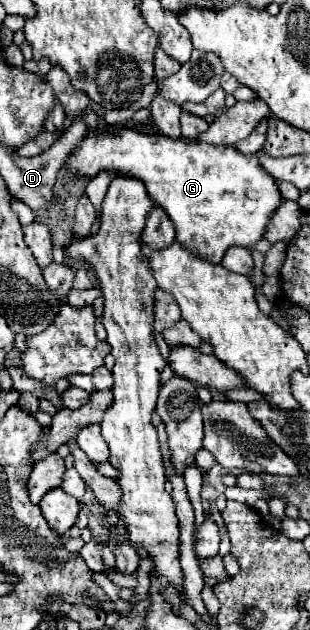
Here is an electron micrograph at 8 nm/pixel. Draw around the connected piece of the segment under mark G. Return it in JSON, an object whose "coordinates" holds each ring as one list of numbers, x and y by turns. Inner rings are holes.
{"coordinates":[[124,128,116,134,90,132,72,152,68,164,74,174,90,178,94,178,102,170,116,170,124,176,140,178,146,184,146,190,152,196,152,200,158,206,162,206,170,216,170,220,174,222,176,240,182,242,182,246,186,246,190,252,212,264,220,264,224,254,232,246,250,248,258,240,262,240,272,214,284,200,278,190,278,182,260,166,256,154,242,154,234,146,212,146,206,142,194,142,184,138,172,140,156,132,146,134,130,128]]}

